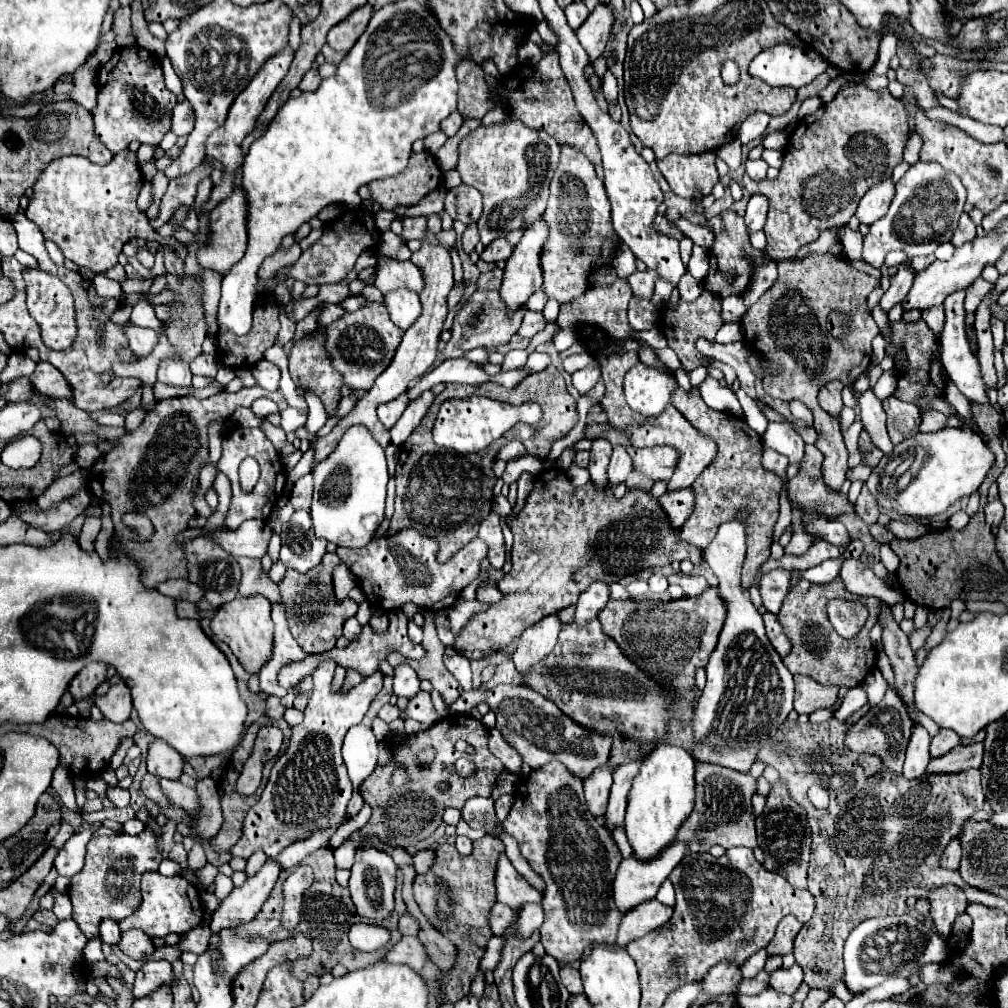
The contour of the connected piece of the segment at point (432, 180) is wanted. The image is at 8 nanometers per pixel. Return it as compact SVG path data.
M412 152L408 168L398 178L368 184L372 196L364 202L364 208L372 210L374 204L380 204L382 210L414 206L440 184L440 178L442 172L430 152Z

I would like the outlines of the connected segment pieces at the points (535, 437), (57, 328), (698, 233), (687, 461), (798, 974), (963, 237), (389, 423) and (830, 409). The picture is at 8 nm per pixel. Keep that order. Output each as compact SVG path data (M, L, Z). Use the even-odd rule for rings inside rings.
M548 366L546 370L542 372L536 372L532 376L528 376L524 382L520 382L514 390L508 390L504 386L498 386L494 382L488 384L488 396L490 398L496 398L496 400L502 400L502 402L510 402L510 404L524 404L524 402L538 402L544 410L544 418L538 426L528 426L528 424L516 424L512 430L516 430L518 434L518 440L526 446L528 452L532 454L538 454L538 458L546 458L548 452L550 452L550 446L554 440L558 438L564 438L576 424L578 424L578 408L576 408L576 402L572 398L572 394L566 390L566 382L560 374L560 370L556 366Z
M27 267L23 272L26 284L26 304L30 315L41 329L41 337L48 348L66 350L76 340L76 310L70 290L62 281L42 270Z
M678 218L678 220L674 220L672 226L676 226L684 236L692 238L694 244L698 244L698 246L702 246L702 248L710 248L710 246L712 246L712 238L714 238L714 234L712 234L712 230L710 230L708 226L696 226L696 224L688 222L686 218Z
M620 352L620 354L610 354L600 364L602 380L604 380L604 386L606 386L606 394L604 394L600 404L608 412L608 422L614 428L618 428L618 430L626 430L626 434L630 436L630 444L634 448L654 446L654 444L678 446L678 450L682 450L682 458L678 460L678 466L676 466L674 474L668 481L667 491L688 488L702 474L702 470L706 470L710 466L710 462L714 462L714 458L718 454L718 446L716 446L716 442L710 436L706 436L700 430L696 430L674 406L670 410L666 410L666 414L660 414L658 418L642 418L640 414L634 414L630 410L630 406L626 404L624 394L622 394L622 378L624 378L626 370L630 370L630 366L634 366L634 362L638 362L638 354L636 352Z
M798 964L790 968L778 968L770 974L770 988L782 994L794 994L794 990L802 984L802 968Z
M962 212L960 224L958 224L958 228L954 230L954 236L952 236L952 244L958 248L958 246L962 246L964 242L970 242L972 238L976 238L976 226L974 226L974 222L970 220L970 216L968 216L966 212Z
M402 394L402 398L394 398L394 400L378 406L378 418L380 418L380 422L384 424L386 430L390 430L390 428L398 422L398 418L400 418L402 412L406 410L408 402L410 402L410 400L406 398L406 394Z
M830 382L830 386L822 388L822 394L818 394L820 406L830 414L830 416L840 416L844 404L842 404L842 382Z

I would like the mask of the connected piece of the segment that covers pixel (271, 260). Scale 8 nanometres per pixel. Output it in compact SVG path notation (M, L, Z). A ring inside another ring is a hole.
M295 242L290 247L290 250L288 250L288 248L278 248L272 256L268 256L268 258L262 262L258 276L260 276L262 280L268 280L268 278L274 278L276 270L280 270L282 266L294 264L302 254L302 249L298 243L299 242Z

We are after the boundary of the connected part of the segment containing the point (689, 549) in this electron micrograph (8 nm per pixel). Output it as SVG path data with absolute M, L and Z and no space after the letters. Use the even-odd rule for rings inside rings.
M548 468L536 476L534 490L526 498L526 504L520 510L518 518L510 524L510 530L514 534L512 570L498 582L504 598L494 604L494 610L476 614L470 620L470 626L466 626L466 634L462 634L462 638L456 638L454 642L454 648L468 660L484 658L480 650L486 650L488 644L506 646L510 638L520 636L528 626L572 606L578 600L578 594L582 594L582 590L586 590L592 582L604 582L610 586L620 578L638 574L644 568L668 566L672 560L690 560L694 566L700 566L704 562L700 548L678 538L678 528L672 526L668 514L658 504L658 498L650 494L650 490L628 488L626 494L616 500L608 490L598 488L592 480L588 480L580 488L574 486L560 468Z

